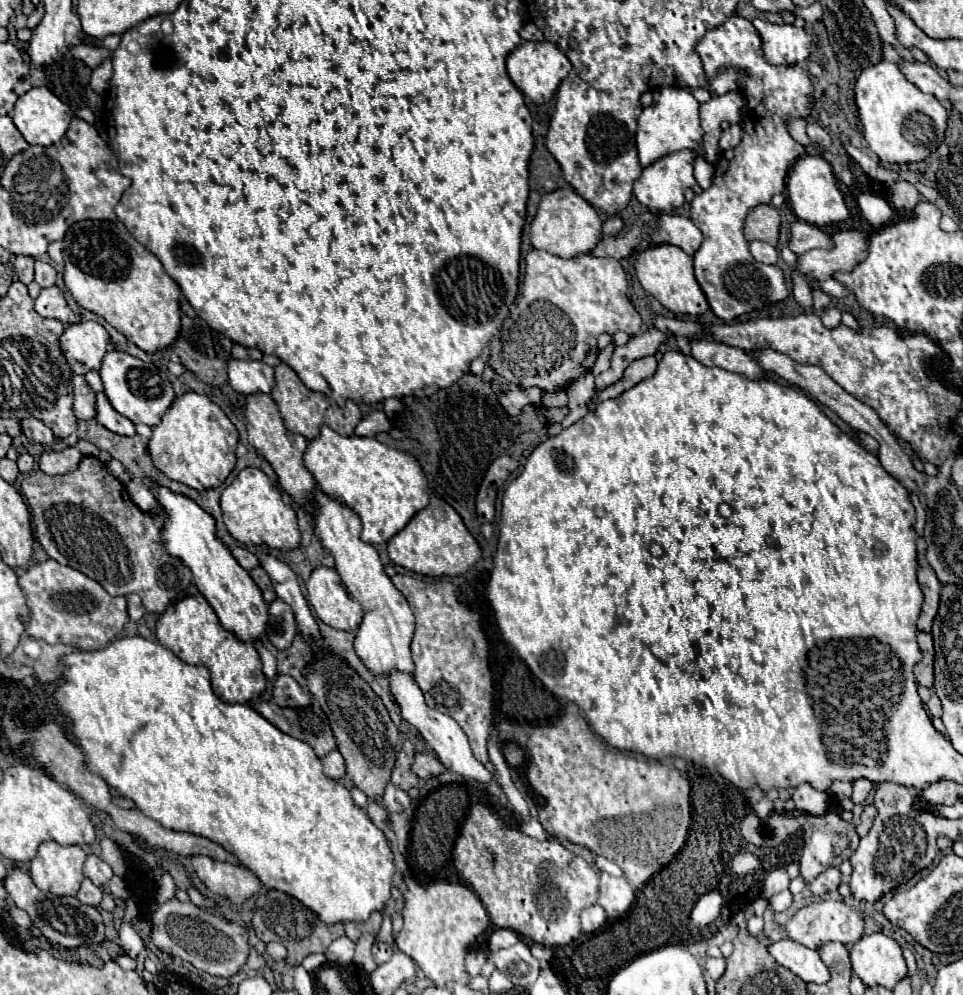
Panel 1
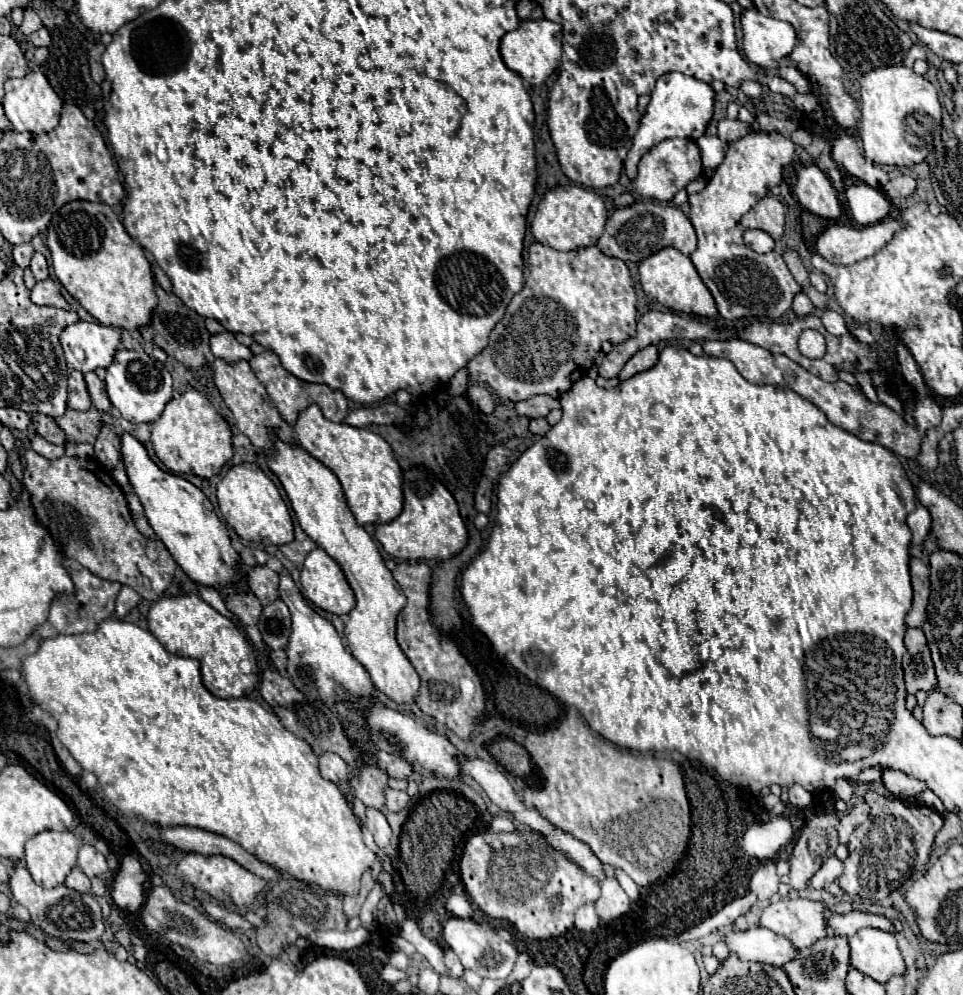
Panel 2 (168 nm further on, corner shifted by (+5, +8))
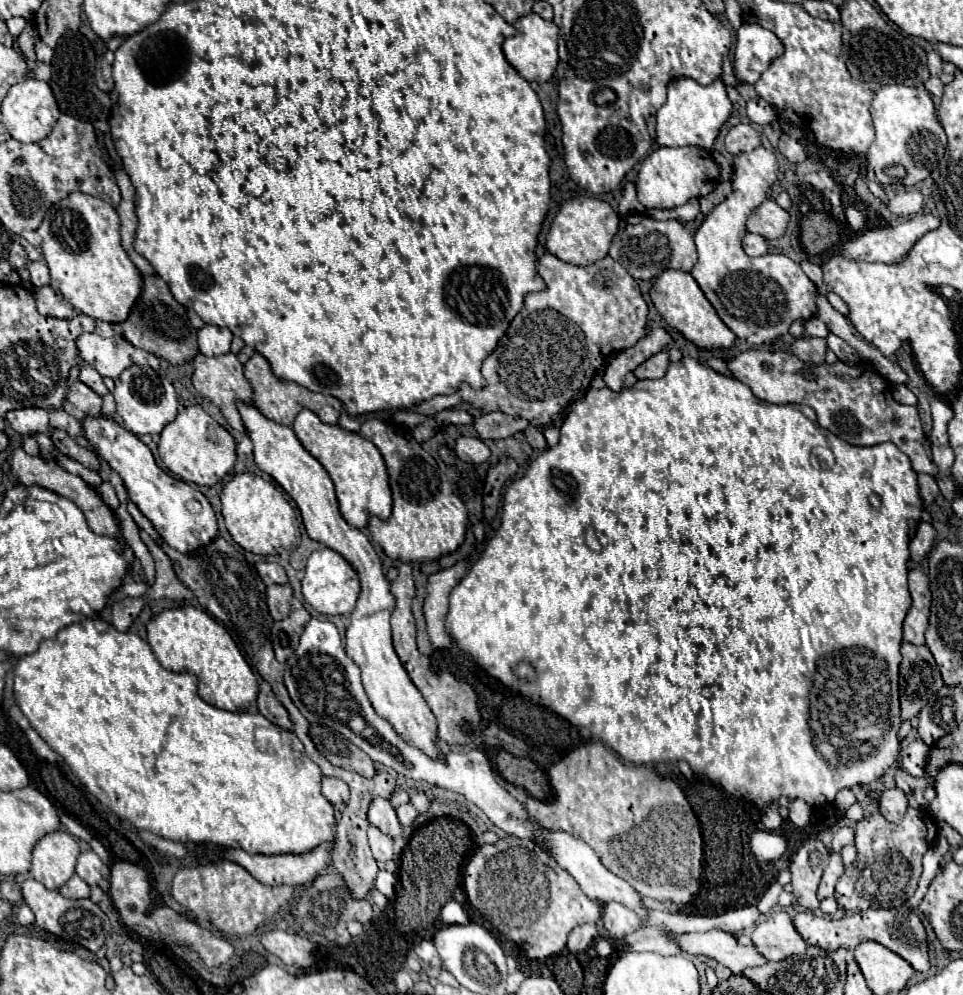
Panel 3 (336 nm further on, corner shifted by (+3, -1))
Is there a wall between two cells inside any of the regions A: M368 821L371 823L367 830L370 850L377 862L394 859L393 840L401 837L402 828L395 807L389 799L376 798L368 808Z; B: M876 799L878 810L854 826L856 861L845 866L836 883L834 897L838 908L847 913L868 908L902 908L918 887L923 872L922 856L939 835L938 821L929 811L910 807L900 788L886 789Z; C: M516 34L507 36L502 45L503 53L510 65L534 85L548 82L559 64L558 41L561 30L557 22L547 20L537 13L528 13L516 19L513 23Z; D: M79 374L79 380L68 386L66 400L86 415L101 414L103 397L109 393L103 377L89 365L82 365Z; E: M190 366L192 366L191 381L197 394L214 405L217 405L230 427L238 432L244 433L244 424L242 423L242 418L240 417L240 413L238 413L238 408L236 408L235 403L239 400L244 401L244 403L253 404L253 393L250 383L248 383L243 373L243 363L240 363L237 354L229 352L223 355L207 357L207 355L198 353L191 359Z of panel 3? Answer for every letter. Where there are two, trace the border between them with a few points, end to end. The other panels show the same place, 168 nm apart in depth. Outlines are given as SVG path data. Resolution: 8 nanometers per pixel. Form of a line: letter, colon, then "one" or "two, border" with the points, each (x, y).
A: two, border (371, 824), (377, 826), (393, 839)
B: two, border (909, 806), (898, 822), (888, 820), (877, 811)
C: one
D: two, border (78, 380), (87, 384), (102, 398)
E: one

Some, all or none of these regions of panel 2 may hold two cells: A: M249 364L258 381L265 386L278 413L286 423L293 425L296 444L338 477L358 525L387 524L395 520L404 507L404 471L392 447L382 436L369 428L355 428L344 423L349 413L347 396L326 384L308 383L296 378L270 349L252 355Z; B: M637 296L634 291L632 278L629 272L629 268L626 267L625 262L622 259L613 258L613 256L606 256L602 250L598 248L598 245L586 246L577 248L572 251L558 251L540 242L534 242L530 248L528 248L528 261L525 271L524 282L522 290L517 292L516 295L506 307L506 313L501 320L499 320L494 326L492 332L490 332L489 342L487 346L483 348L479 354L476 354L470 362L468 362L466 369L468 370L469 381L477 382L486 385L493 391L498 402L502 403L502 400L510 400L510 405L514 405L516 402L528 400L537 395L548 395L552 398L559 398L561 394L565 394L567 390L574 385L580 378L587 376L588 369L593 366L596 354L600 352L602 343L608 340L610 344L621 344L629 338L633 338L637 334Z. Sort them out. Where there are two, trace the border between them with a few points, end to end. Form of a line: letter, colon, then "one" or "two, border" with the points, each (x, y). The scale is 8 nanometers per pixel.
A: two, border (343, 422), (328, 419), (315, 403), (311, 403), (298, 415), (294, 425)
B: one

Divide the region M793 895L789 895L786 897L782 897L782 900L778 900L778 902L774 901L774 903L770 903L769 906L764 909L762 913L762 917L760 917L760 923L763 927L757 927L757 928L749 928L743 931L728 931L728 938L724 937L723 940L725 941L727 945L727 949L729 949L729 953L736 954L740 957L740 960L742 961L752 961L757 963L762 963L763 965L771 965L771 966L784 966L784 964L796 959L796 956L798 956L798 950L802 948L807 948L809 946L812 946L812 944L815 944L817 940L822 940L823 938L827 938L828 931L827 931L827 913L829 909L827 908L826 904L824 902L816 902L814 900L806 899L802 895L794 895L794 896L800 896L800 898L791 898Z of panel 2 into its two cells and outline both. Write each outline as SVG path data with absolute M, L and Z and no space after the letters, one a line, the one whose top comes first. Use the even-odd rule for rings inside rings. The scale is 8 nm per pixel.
M793 895L770 903L764 909L760 923L764 928L786 937L799 949L815 944L817 940L827 938L827 913L824 902L816 902Z
M764 927L743 931L728 931L723 940L729 953L736 954L742 961L752 961L763 965L784 966L796 959L799 948L781 934Z

